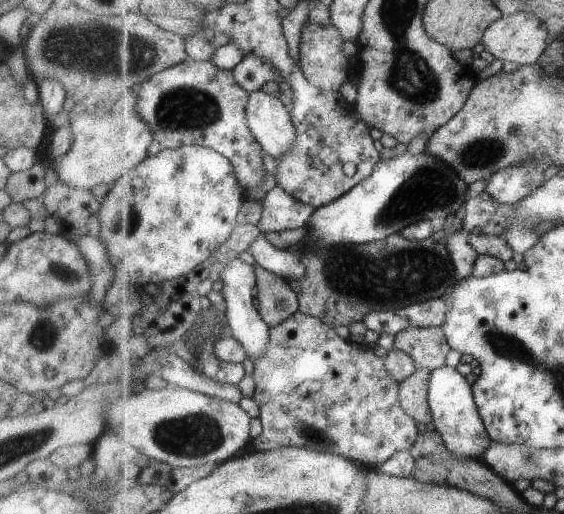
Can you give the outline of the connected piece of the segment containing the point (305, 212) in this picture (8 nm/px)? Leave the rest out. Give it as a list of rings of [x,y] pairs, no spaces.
[[[277,185],[265,197],[258,226],[262,232],[304,228],[316,210],[313,205],[292,197]]]

